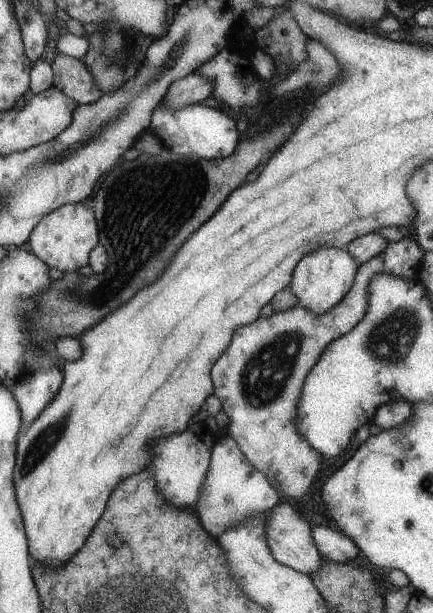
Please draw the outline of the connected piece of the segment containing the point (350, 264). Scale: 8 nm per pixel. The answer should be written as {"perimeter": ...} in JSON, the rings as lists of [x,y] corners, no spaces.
{"perimeter":[[[318,248],[308,255],[304,255],[302,259],[296,263],[294,274],[291,275],[289,283],[290,292],[294,294],[294,298],[298,300],[297,304],[308,308],[318,314],[324,314],[339,304],[343,296],[351,290],[355,275],[358,274],[359,262],[347,252],[345,248]]]}

